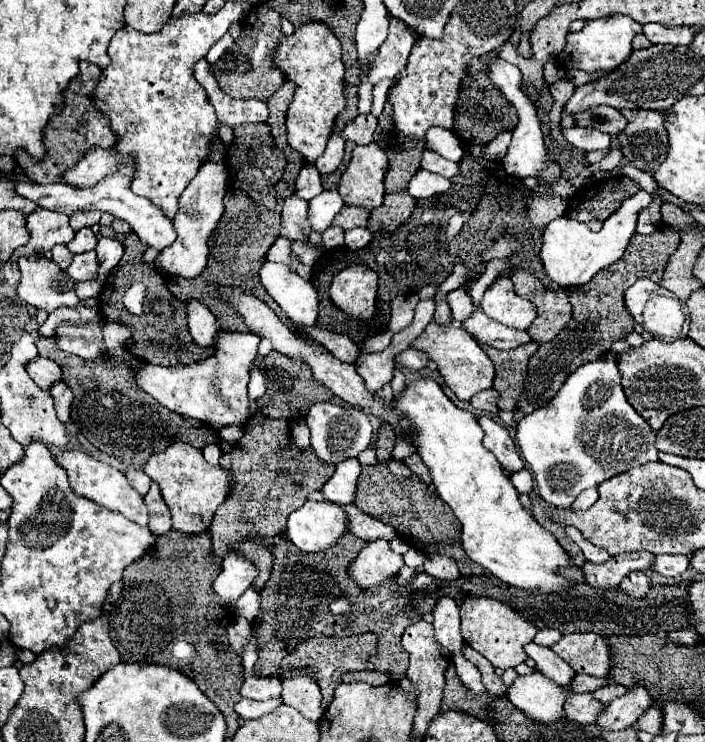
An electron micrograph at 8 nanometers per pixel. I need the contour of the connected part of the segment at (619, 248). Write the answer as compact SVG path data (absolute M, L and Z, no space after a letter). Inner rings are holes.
M637 191L633 197L625 199L615 209L615 213L611 213L605 219L603 229L597 233L593 233L583 223L573 221L569 217L559 217L557 221L551 221L547 229L543 231L543 249L541 249L541 259L543 259L547 275L561 287L571 287L571 285L579 287L587 283L601 269L619 261L621 255L625 253L625 247L629 245L629 239L635 233L637 213L643 209L643 205L649 203L649 199L651 199L651 193Z

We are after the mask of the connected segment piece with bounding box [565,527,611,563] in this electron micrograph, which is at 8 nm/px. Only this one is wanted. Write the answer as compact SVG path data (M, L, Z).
M565 527L565 533L567 533L567 535L581 547L581 551L583 551L583 555L585 555L587 561L601 563L601 561L607 561L607 559L611 557L605 549L601 549L601 547L589 543L589 541L579 533L579 529L575 529L575 527Z

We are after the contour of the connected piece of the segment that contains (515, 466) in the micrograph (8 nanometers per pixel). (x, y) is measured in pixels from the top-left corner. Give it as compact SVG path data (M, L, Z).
M481 417L479 419L481 429L485 431L483 445L497 457L497 461L507 469L509 473L517 473L523 469L523 461L517 455L517 449L513 445L513 439L509 437L507 429L493 421L491 417Z

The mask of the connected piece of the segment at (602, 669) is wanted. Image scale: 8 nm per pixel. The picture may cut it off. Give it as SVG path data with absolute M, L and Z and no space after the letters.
M571 633L563 635L559 643L551 647L575 673L591 677L607 677L611 671L611 657L607 641L597 633Z

